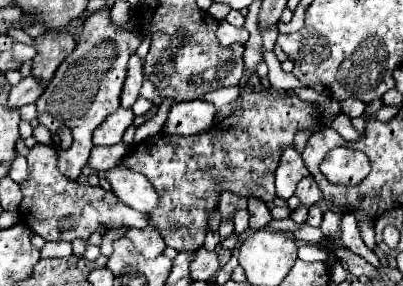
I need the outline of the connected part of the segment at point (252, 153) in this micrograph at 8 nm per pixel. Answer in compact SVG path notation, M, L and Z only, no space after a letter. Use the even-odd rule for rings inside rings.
M245 83L241 95L241 103L235 105L231 117L227 117L221 123L215 123L209 127L209 131L203 131L201 135L169 135L169 133L157 133L153 137L147 137L145 141L137 143L131 153L125 155L123 163L131 167L137 173L143 173L155 191L159 193L160 204L156 210L147 213L151 223L161 231L165 243L169 247L175 247L177 251L195 251L203 245L207 231L207 218L209 213L219 205L219 197L223 191L231 191L239 197L257 197L265 203L273 201L277 197L275 193L275 169L279 165L281 153L285 147L293 143L293 137L297 131L305 129L311 133L317 133L325 129L325 123L321 121L323 109L315 103L299 99L295 93L267 93L267 91L255 91L249 83Z

